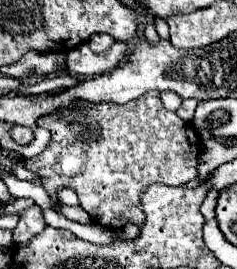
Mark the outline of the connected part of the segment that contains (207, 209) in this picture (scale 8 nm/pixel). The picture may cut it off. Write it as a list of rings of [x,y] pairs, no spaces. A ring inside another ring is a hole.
[[[211,191],[201,205],[201,213],[205,215],[205,219],[215,219],[215,207],[217,207],[217,191]]]

